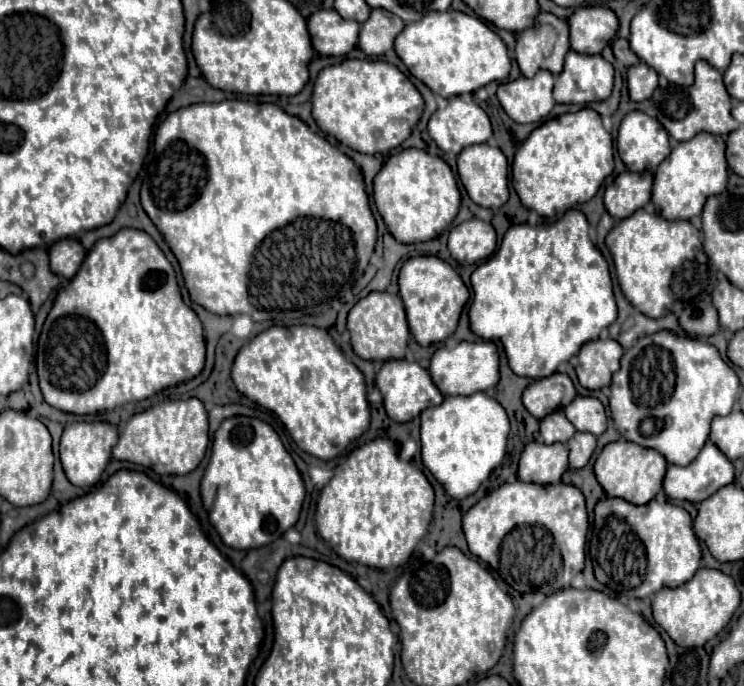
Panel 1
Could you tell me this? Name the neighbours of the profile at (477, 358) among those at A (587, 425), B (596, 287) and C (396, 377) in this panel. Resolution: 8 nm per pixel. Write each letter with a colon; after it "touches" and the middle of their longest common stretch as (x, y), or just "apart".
A: apart
B: touches (489, 340)
C: touches (434, 383)

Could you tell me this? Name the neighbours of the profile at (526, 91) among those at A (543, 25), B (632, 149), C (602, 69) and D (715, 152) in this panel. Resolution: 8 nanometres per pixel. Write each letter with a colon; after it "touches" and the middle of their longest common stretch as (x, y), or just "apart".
A: touches (538, 71)
B: apart
C: touches (552, 90)
D: apart

